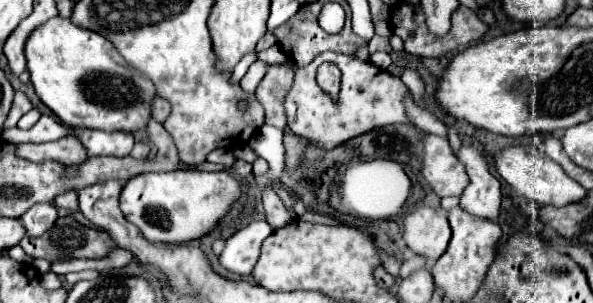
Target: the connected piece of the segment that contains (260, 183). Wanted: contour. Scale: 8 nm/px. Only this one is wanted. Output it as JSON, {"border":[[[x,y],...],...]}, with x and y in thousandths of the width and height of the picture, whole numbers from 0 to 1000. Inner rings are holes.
{"border":[[[442,416],[422,455],[422,488],[452,535],[455,561],[445,581],[428,581],[432,620],[449,620],[469,594],[476,594],[479,561],[479,482],[476,482],[476,436],[462,429],[462,416]]]}

